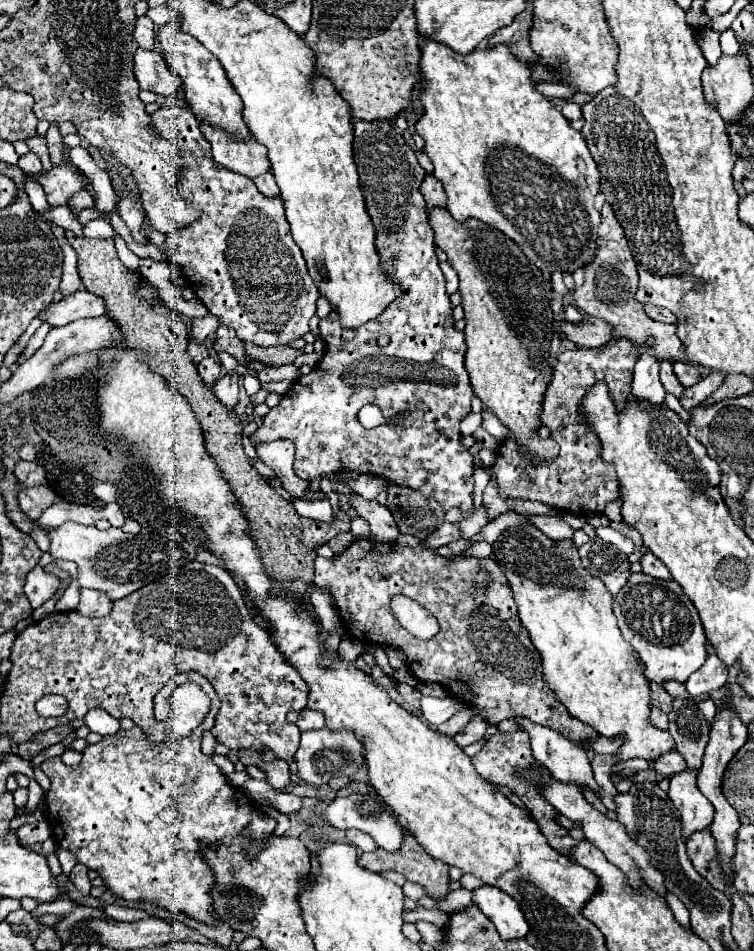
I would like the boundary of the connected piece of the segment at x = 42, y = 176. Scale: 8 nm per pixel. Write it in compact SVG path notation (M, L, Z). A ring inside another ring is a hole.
M67 145L63 147L63 153L65 153L63 165L53 165L51 171L47 173L39 171L31 175L31 179L45 189L45 195L51 207L69 205L71 197L77 195L81 189L85 189L85 183L87 183L87 177L71 163Z

